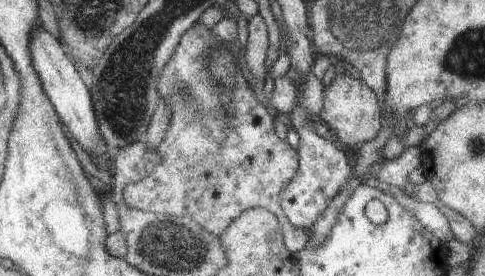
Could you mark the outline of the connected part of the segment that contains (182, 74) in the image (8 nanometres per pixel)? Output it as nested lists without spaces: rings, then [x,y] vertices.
[[[200,21],[186,30],[180,38],[180,43],[164,66],[157,83],[160,97],[171,107],[171,126],[164,141],[157,147],[161,162],[148,177],[123,189],[124,203],[137,210],[168,214],[170,217],[188,216],[206,232],[217,237],[246,210],[266,208],[278,220],[288,251],[298,255],[307,247],[309,233],[293,226],[281,206],[281,195],[298,171],[298,152],[287,141],[278,138],[274,131],[275,114],[268,105],[257,99],[240,71],[235,75],[235,82],[230,87],[223,86],[211,78],[206,67],[206,54],[207,50],[212,51],[214,47],[226,48],[236,60],[242,57],[243,51],[239,44],[218,40]]]

